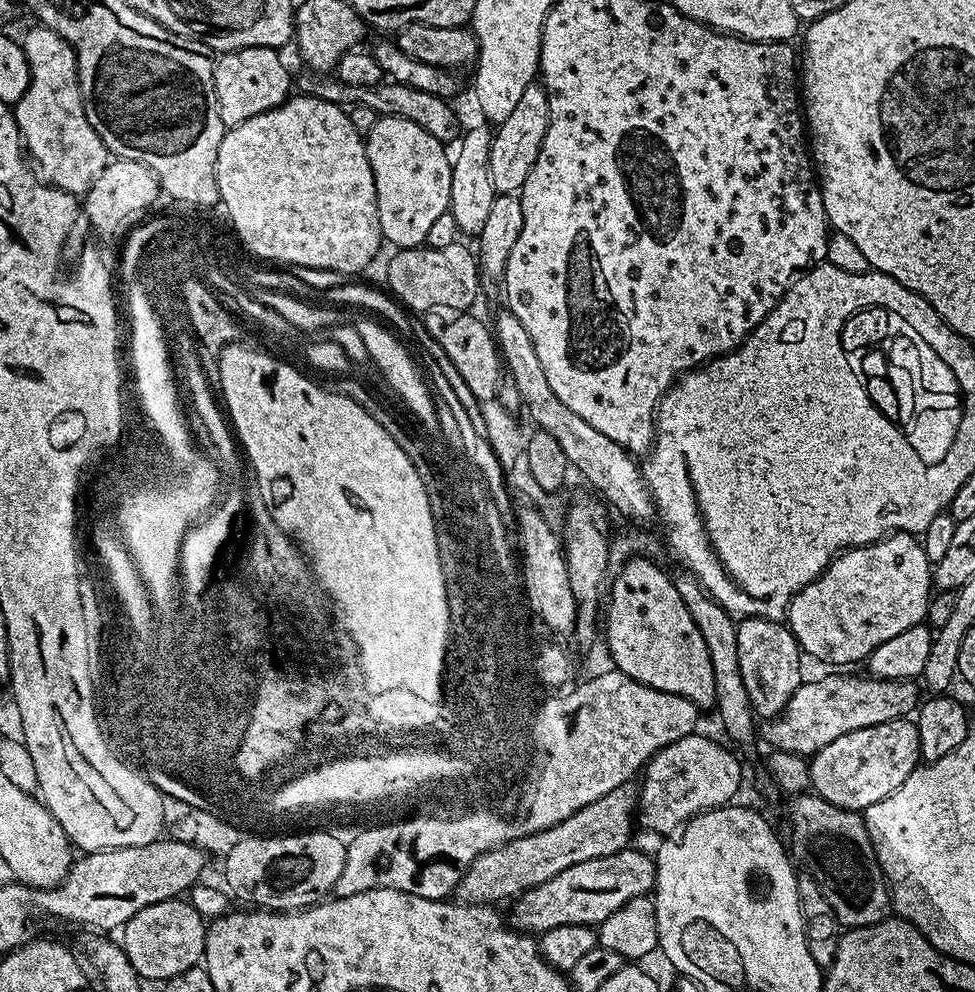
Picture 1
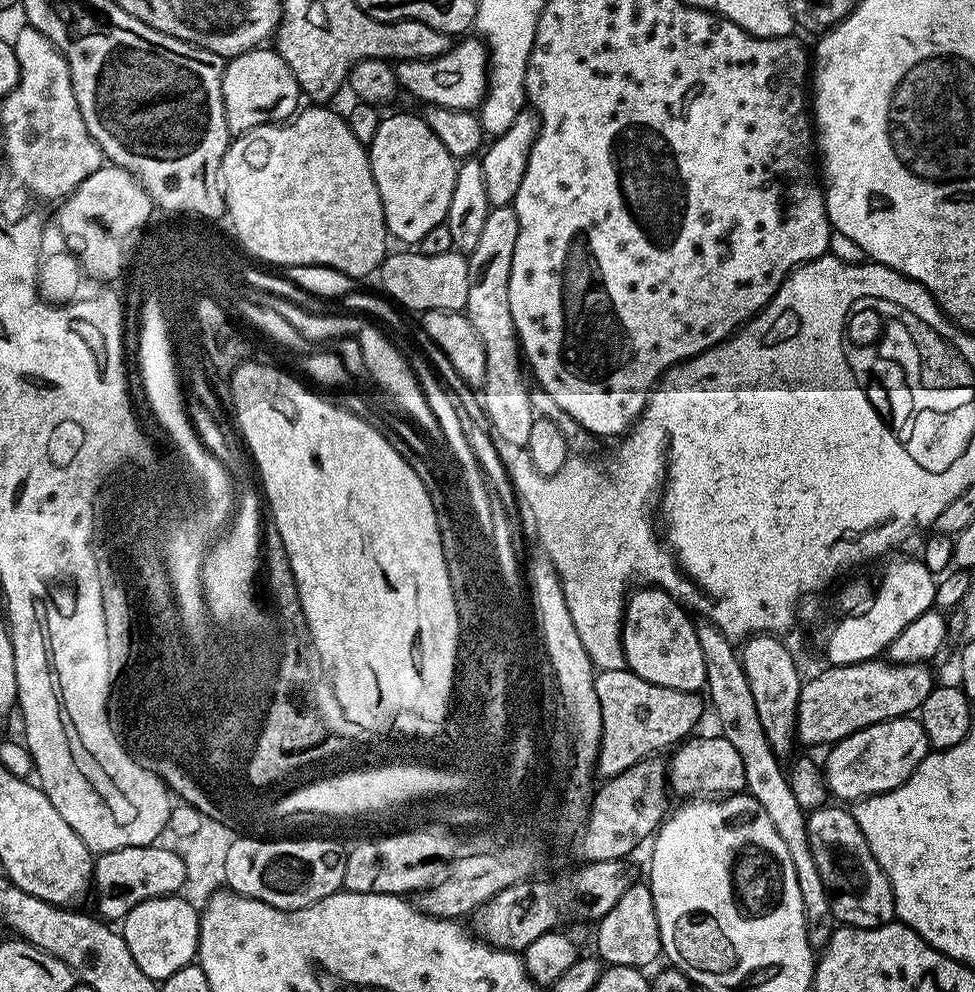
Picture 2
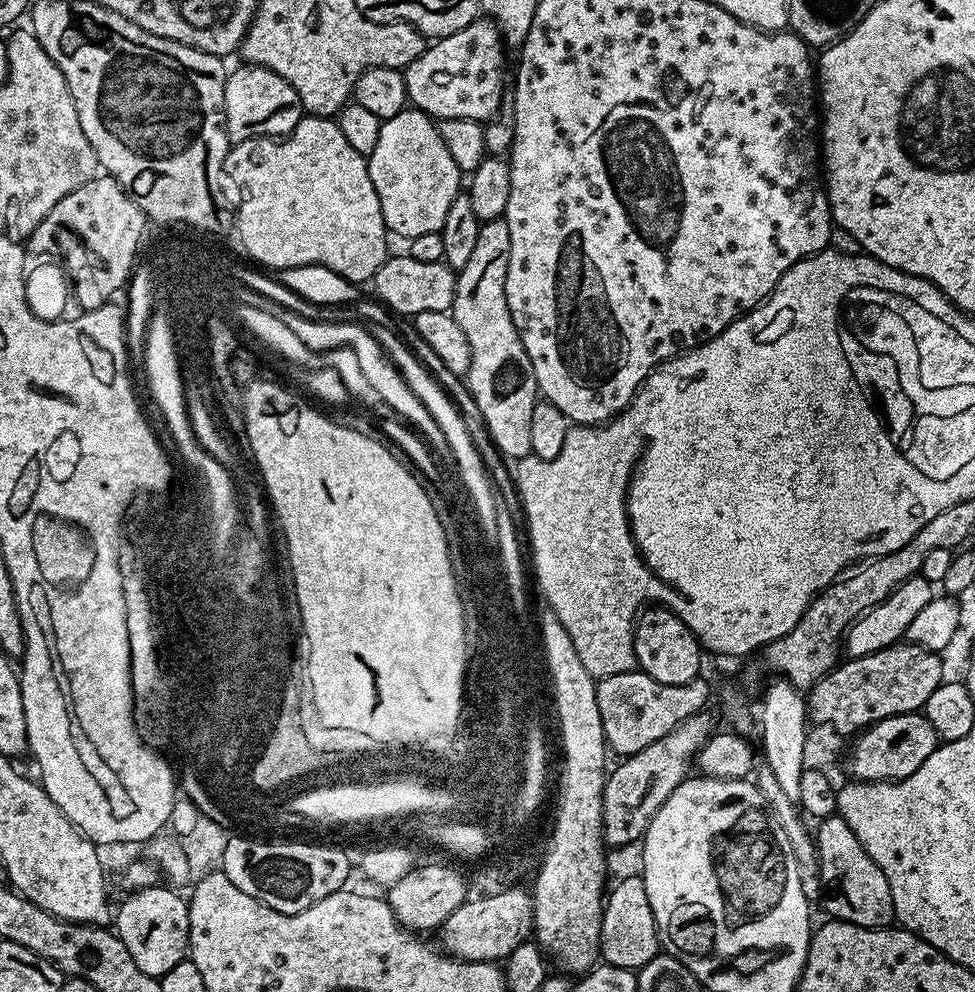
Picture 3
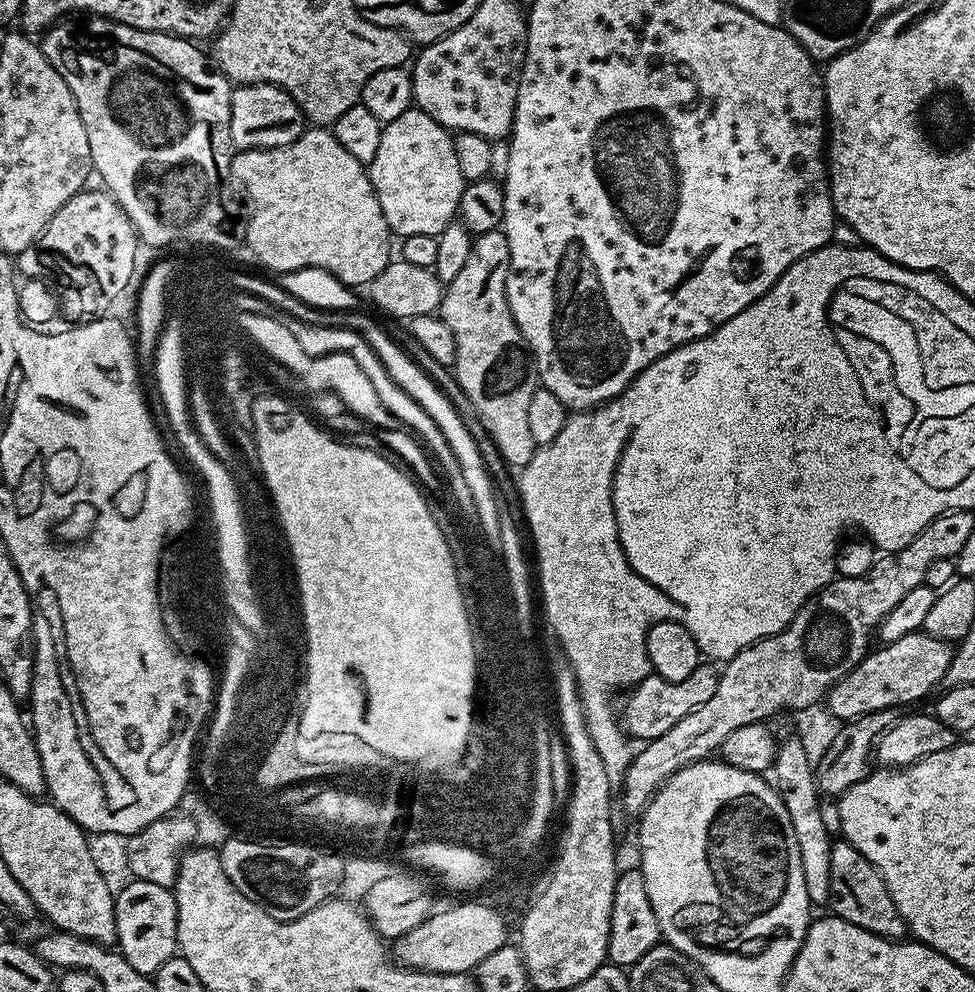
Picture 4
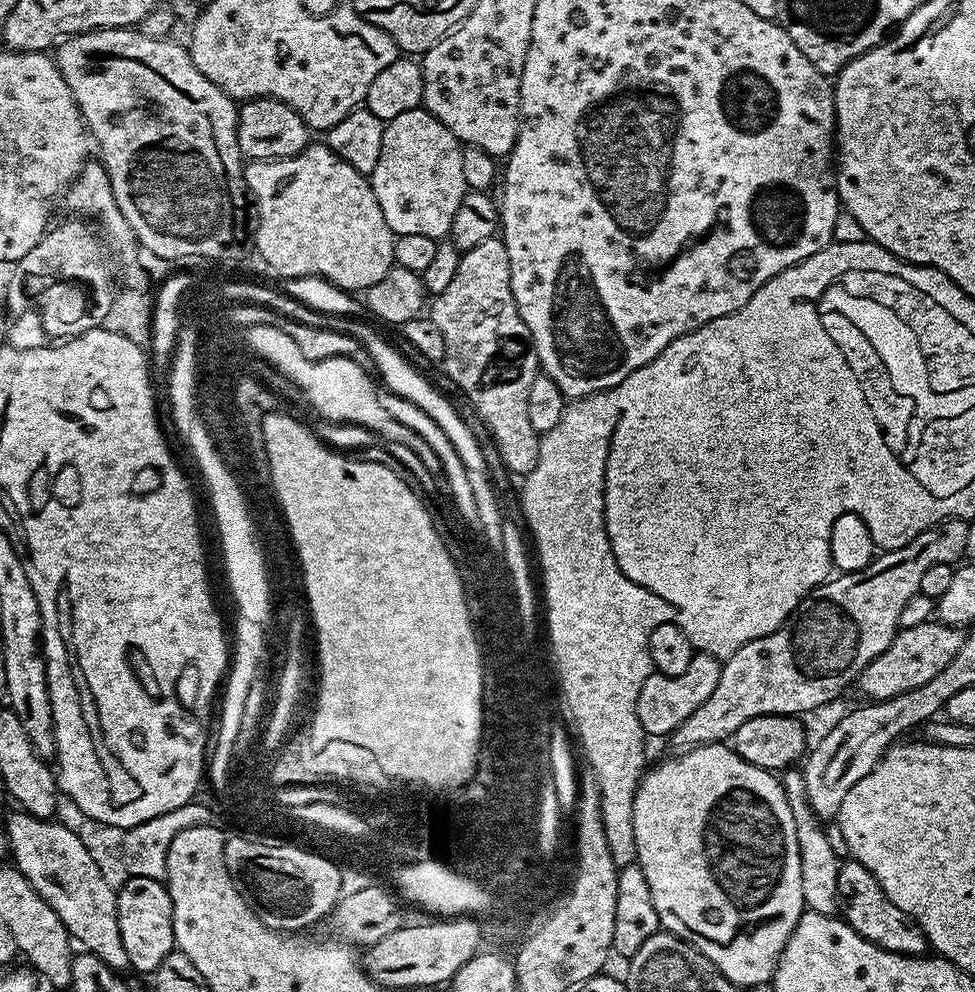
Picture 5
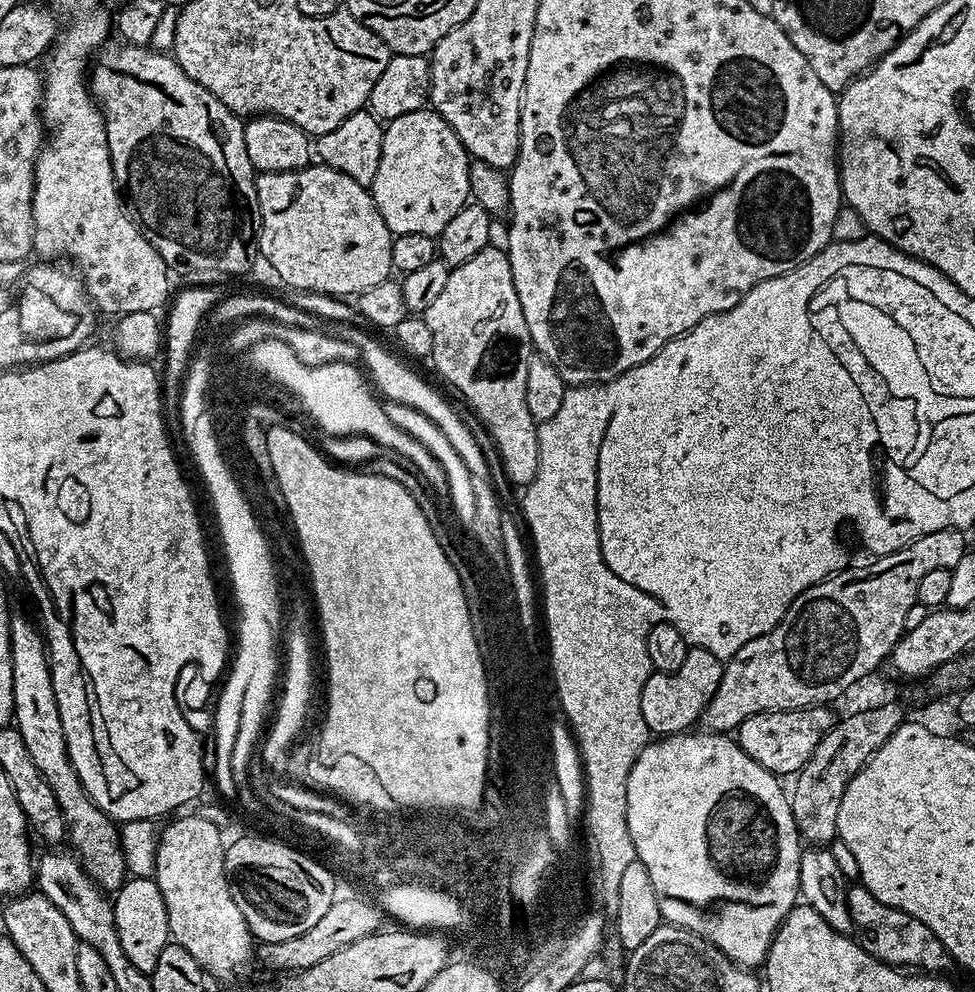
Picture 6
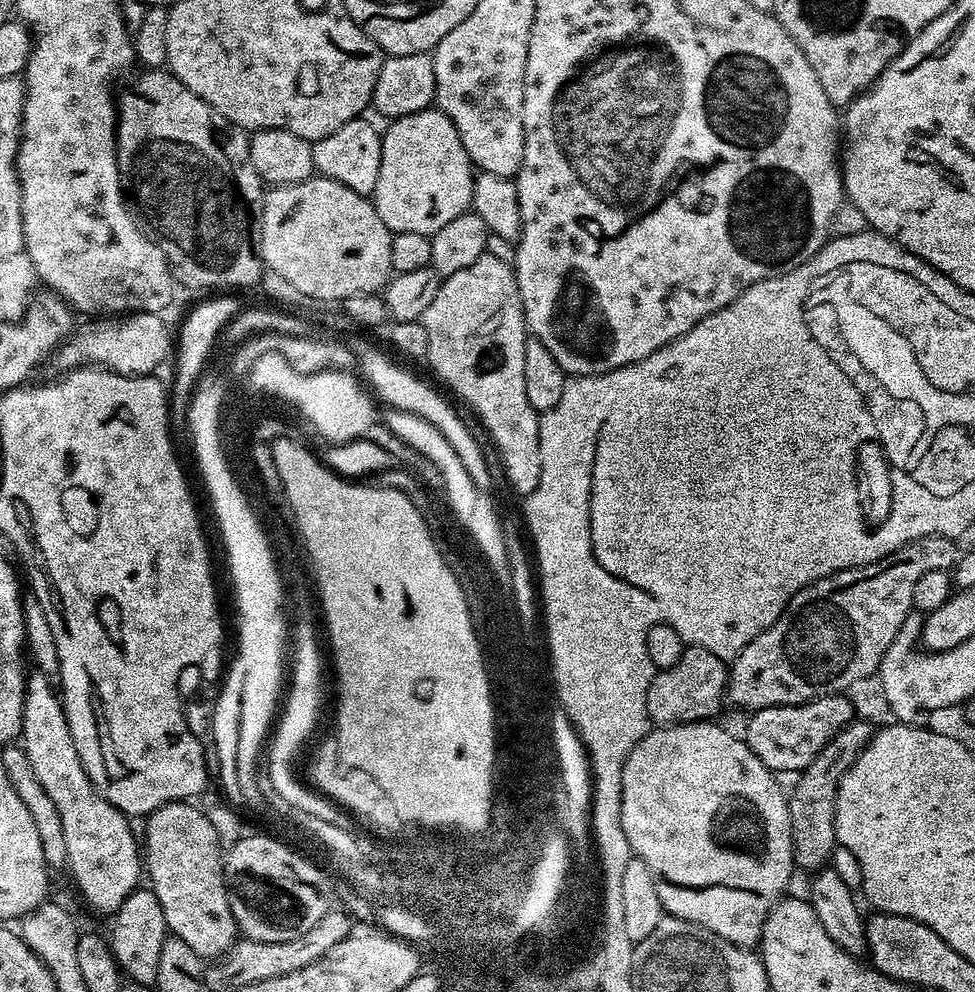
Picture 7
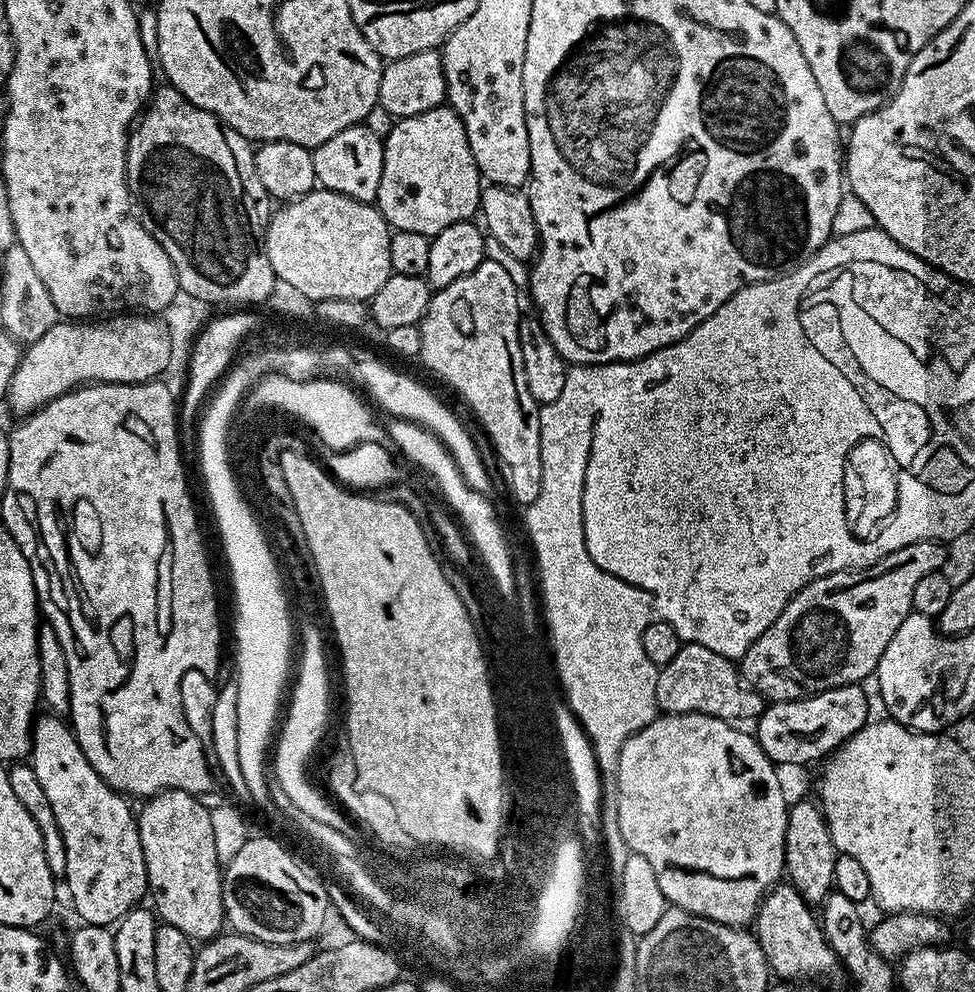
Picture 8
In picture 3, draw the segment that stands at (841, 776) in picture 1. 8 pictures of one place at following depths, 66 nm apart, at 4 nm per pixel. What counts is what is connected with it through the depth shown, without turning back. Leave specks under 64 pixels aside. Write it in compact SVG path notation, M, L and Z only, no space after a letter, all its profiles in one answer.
M923 711L894 714L890 718L882 718L876 724L863 729L855 737L855 740L856 745L852 748L852 757L848 760L848 768L852 771L851 779L856 782L905 780L907 776L914 774L914 770L918 770L918 766L922 766L922 762L926 762L926 758L930 758L930 754L934 754L934 750L941 743L940 736L934 730L934 726L930 726Z

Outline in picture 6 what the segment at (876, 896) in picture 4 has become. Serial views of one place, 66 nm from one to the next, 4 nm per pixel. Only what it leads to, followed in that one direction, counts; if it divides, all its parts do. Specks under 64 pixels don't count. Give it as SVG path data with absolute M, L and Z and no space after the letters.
M862 886L855 887L847 889L848 906L852 927L861 948L891 968L915 970L920 974L944 974L949 971L948 967L953 967L951 954L946 946L942 946L938 934L934 934L930 926L918 922L918 918L902 910L894 910L894 906L886 906L886 902L878 902L870 890Z

